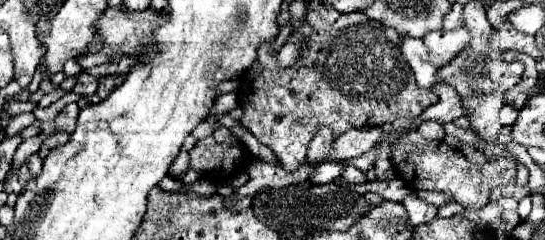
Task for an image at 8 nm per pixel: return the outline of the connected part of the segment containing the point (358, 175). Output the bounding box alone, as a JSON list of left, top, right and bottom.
[341,165,367,185]

